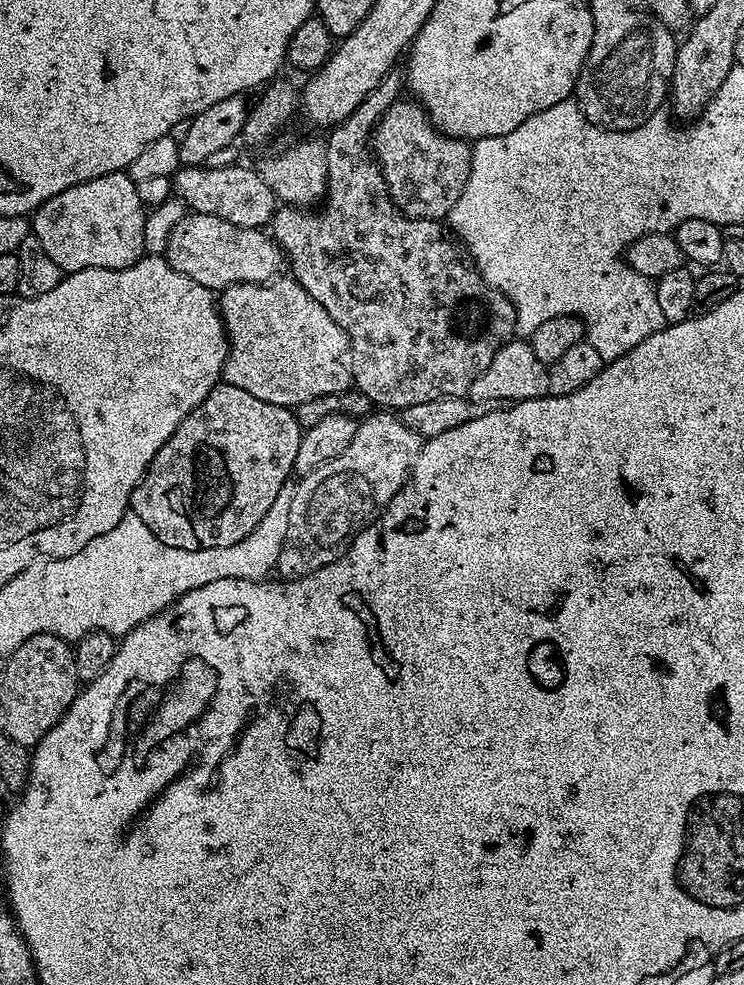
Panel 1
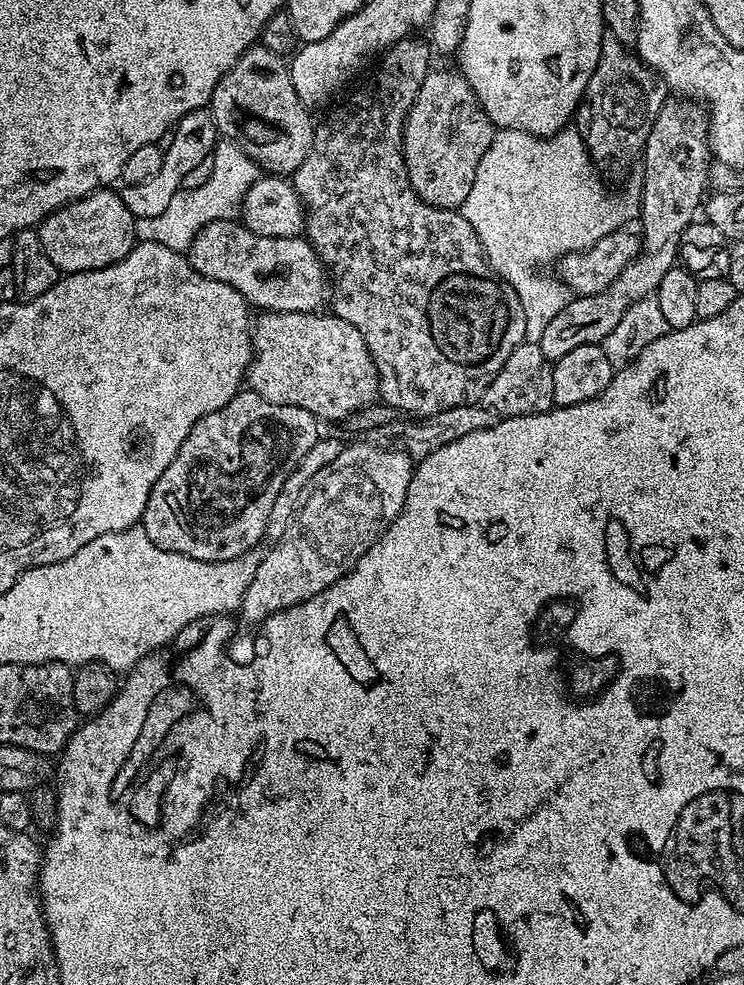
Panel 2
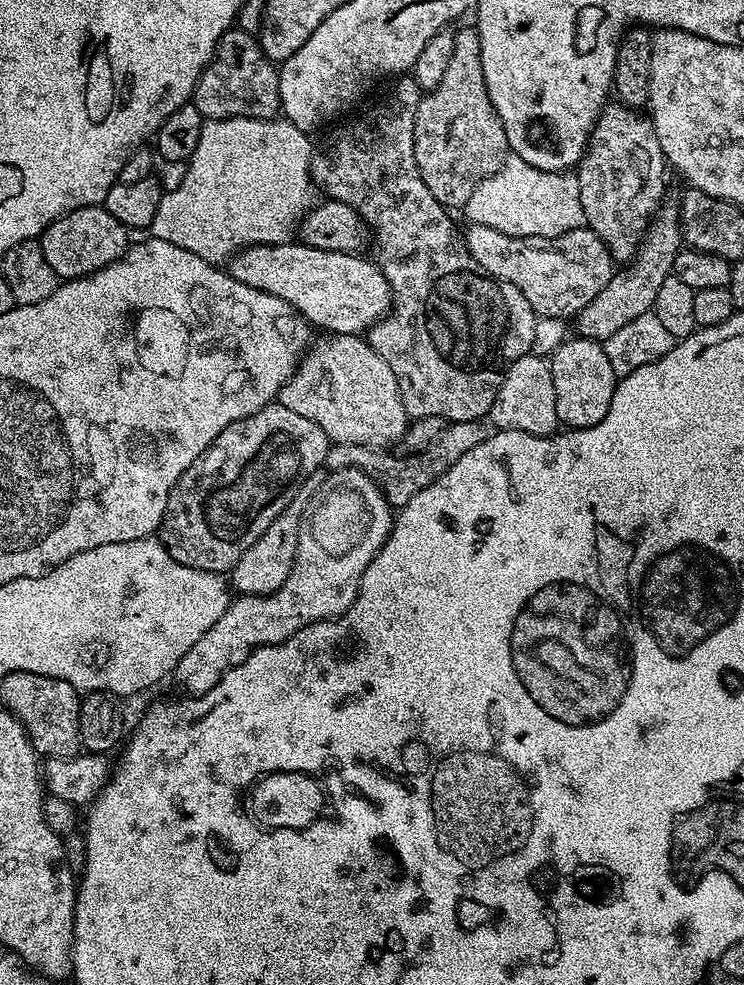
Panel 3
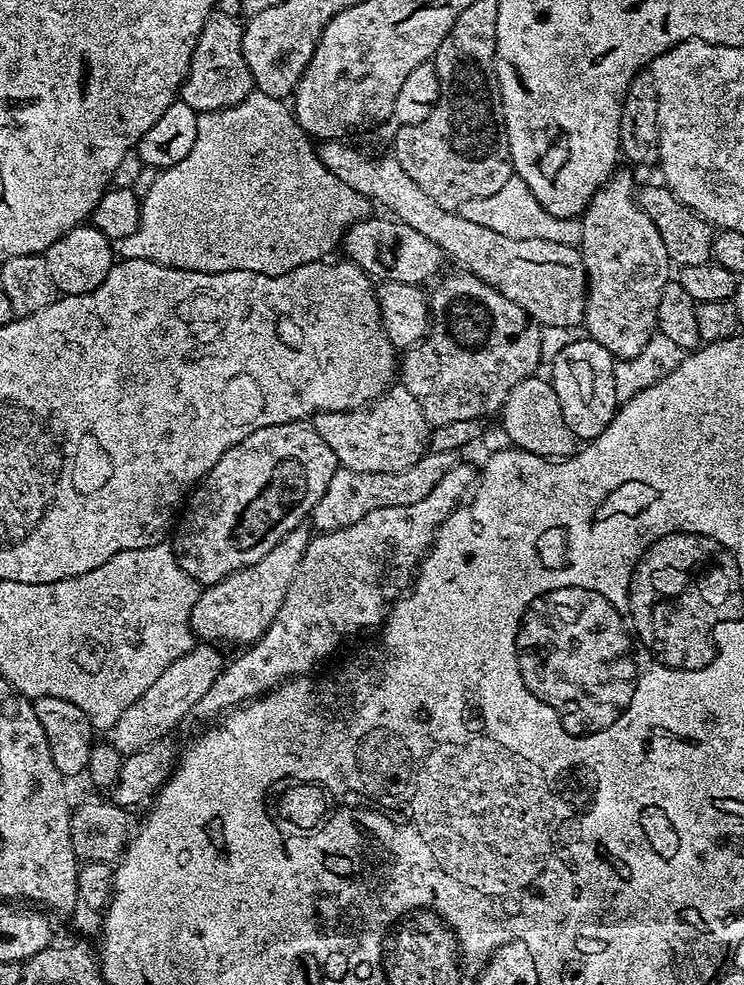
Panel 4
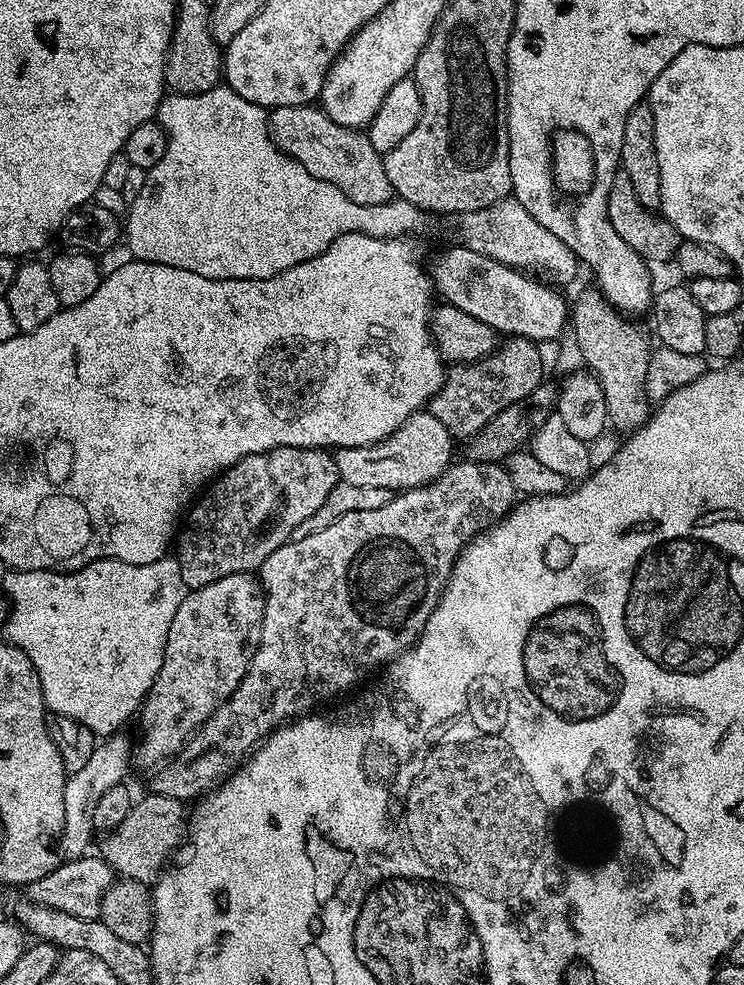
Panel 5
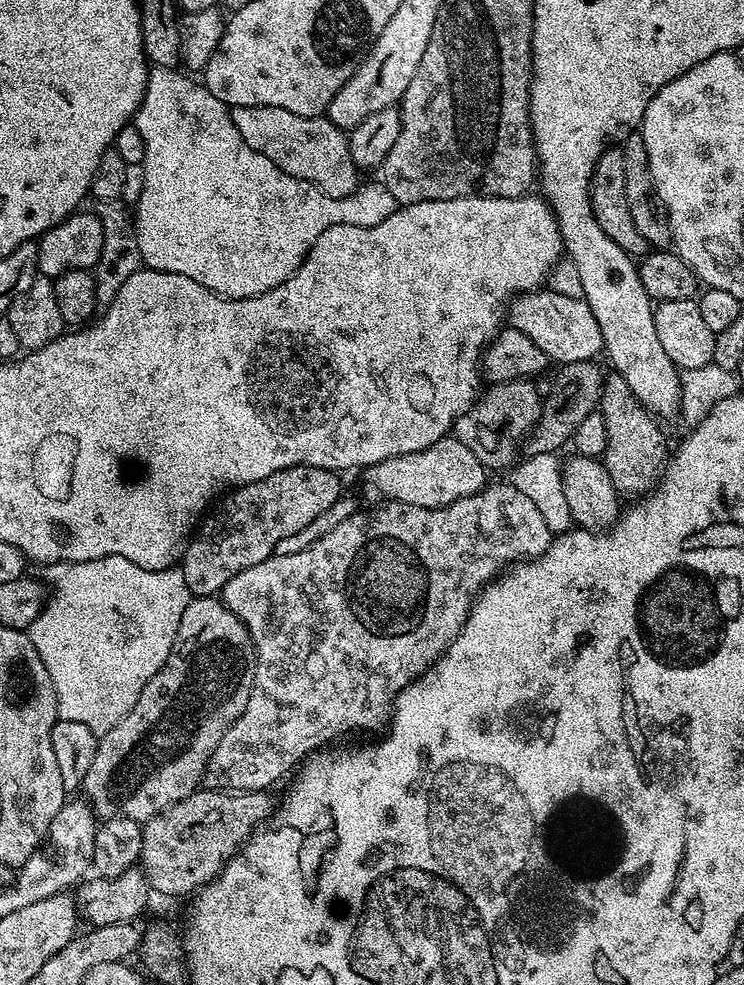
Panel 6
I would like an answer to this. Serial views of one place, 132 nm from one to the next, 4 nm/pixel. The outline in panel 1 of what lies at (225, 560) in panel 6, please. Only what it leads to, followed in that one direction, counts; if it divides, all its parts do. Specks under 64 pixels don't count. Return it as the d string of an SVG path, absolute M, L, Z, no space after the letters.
M218 383L210 390L210 394L206 394L203 402L194 410L190 410L190 414L186 414L186 418L182 418L178 430L174 430L174 434L164 443L162 450L158 450L158 454L144 471L143 478L132 492L131 515L142 518L142 522L146 522L146 526L150 526L150 534L154 534L154 538L158 538L166 546L174 546L178 550L234 546L238 542L242 542L242 538L250 535L254 526L258 526L258 522L262 522L266 510L270 510L270 506L274 504L274 498L278 498L280 491L289 483L288 475L293 475L296 467L301 435L302 429L296 420L296 413L293 409L283 408L270 402L262 402L262 398L254 398L254 394L246 394L246 390L238 390L238 386Z

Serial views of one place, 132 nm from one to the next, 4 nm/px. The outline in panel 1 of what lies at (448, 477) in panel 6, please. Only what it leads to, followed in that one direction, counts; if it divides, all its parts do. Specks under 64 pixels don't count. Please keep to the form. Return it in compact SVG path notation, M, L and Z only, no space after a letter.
M296 280L232 284L219 293L218 307L228 334L223 383L238 386L262 402L291 409L319 395L347 392L353 387L352 347L347 334Z

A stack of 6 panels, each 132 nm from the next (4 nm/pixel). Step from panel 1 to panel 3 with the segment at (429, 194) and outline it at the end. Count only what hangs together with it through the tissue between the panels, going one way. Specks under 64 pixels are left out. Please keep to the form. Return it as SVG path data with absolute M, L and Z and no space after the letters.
M468 26L461 32L457 31L455 37L456 45L450 66L438 86L421 95L414 122L414 158L418 162L422 182L430 186L430 194L434 194L434 198L438 198L438 202L449 210L463 209L474 190L478 190L478 186L490 178L490 174L497 172L510 155L502 118L498 118L498 110L494 110L494 102L490 102L490 94L486 90L480 35L476 33L475 27Z

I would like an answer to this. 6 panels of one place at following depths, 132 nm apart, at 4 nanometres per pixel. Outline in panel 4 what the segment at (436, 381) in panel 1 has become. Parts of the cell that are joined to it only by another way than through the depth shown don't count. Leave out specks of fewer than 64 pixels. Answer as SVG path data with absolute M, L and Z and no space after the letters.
M456 270L448 284L439 284L430 292L428 334L419 344L413 344L403 353L398 364L399 379L404 389L418 398L418 406L422 406L422 414L429 425L480 420L491 412L499 413L510 390L539 369L536 367L540 364L540 351L544 348L544 340L540 337L541 325L521 304L510 302L510 298L482 282L472 272Z

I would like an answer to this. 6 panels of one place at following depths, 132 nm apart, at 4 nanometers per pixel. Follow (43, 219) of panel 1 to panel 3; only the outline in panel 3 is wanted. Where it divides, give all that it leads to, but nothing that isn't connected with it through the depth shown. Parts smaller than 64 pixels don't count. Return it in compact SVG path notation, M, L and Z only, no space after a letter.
M97 206L79 208L58 218L38 239L42 254L46 254L46 262L50 262L50 270L54 270L54 274L61 281L66 281L88 276L121 259L130 247L128 236L129 229L122 222L118 222L114 214L110 214L103 206Z

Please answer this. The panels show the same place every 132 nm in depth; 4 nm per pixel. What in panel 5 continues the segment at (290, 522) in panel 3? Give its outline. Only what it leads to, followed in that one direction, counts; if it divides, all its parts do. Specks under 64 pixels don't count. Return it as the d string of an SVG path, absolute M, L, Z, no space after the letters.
M251 572L230 574L226 578L218 578L218 582L210 582L210 586L193 588L187 593L169 628L161 669L140 706L138 721L140 720L140 732L144 737L141 738L140 745L135 745L135 763L145 764L148 770L152 770L171 761L191 740L192 735L211 718L212 713L232 697L246 670L252 665L252 659L260 645L263 617L264 590L259 579Z

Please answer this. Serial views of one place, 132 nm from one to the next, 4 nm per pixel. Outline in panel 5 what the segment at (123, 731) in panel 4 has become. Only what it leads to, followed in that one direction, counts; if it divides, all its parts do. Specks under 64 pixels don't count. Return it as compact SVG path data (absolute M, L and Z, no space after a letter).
M113 734L103 742L97 743L94 754L90 754L82 770L71 773L64 781L64 832L68 836L68 848L73 857L85 855L89 851L88 843L94 837L94 806L98 798L114 786L118 786L128 772L128 760L133 759L134 748L124 734Z

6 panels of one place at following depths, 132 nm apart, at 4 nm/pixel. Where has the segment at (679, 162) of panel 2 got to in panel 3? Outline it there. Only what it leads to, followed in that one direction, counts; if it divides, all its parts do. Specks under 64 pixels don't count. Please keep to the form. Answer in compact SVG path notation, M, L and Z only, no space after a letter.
M661 203L656 209L656 215L648 223L644 237L640 239L640 247L636 249L636 255L630 263L617 271L610 278L610 282L574 318L574 324L581 337L586 340L606 342L610 334L618 334L622 326L634 322L634 318L640 317L652 311L654 302L658 298L658 290L662 282L672 275L674 258L682 250L682 233L680 230L680 209L675 203Z

